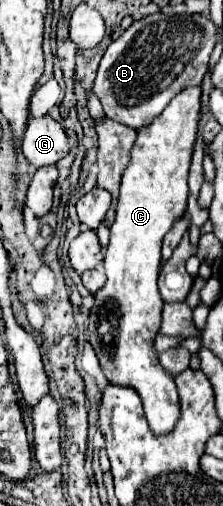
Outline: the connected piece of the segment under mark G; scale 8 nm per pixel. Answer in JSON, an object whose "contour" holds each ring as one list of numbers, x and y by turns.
{"contour":[[52,117,30,119,28,129,22,139,22,153,34,167,56,165,70,151,68,137,60,123]]}

